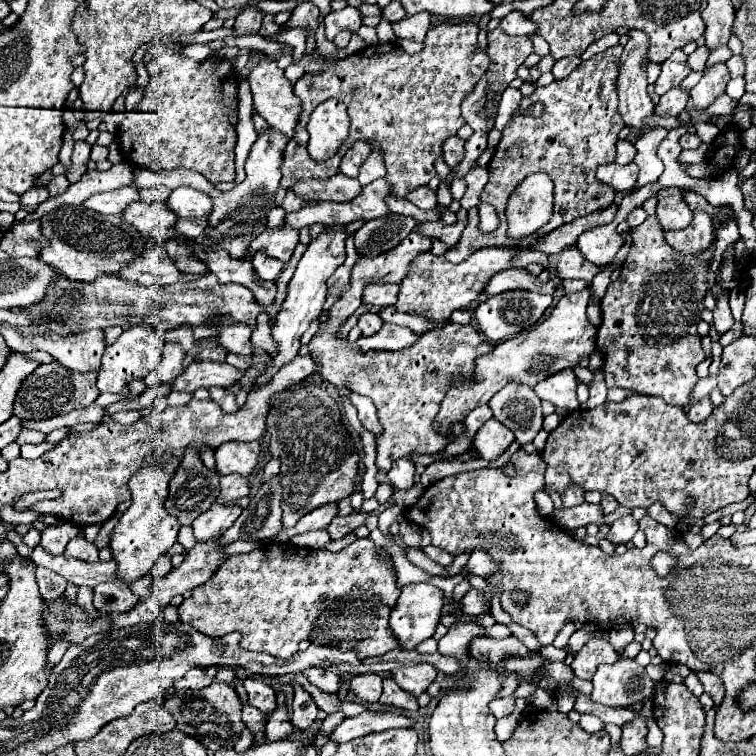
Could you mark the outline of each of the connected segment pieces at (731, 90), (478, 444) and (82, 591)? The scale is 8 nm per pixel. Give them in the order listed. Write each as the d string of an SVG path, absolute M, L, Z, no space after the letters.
M732 79L730 83L728 83L728 87L726 87L726 93L732 97L732 99L740 99L746 91L744 91L744 79Z
M490 419L478 429L478 433L474 437L474 447L482 455L482 459L494 461L506 451L506 447L512 441L514 441L512 431L506 425L502 425L500 421Z
M78 587L78 595L76 595L76 603L80 603L80 607L84 607L88 613L92 613L92 589L88 587Z

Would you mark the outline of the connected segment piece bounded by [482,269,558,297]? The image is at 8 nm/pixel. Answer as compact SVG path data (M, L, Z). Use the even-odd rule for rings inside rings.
M504 269L498 271L496 275L490 277L490 281L484 287L484 295L492 297L498 295L502 291L514 291L514 289L524 289L524 291L532 291L532 293L554 293L554 289L558 287L556 281L548 281L548 283L540 283L534 275L530 275L526 269Z

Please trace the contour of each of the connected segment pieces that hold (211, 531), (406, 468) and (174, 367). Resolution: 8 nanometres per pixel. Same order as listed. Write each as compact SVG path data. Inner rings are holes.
M212 505L208 511L204 511L202 515L198 515L192 523L194 529L194 537L196 541L210 541L210 539L218 539L242 513L242 509L238 505Z
M396 459L388 471L388 481L400 491L408 491L414 485L414 463L410 459Z
M164 343L162 349L162 361L158 367L144 379L148 387L156 387L162 383L170 383L176 379L176 375L182 373L182 361L184 361L184 351L178 343Z

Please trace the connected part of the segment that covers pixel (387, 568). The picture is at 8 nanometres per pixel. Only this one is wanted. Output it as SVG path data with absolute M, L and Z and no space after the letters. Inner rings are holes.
M364 537L356 539L352 545L348 545L338 553L326 549L294 547L292 543L266 543L250 553L228 557L220 565L220 569L208 579L208 583L196 587L192 595L178 605L178 617L180 623L188 623L208 637L224 637L230 631L240 631L242 635L240 647L248 651L260 651L272 657L288 659L298 651L302 639L310 639L314 635L318 617L326 609L338 605L340 599L348 595L352 589L372 591L388 607L396 605L400 587L396 585L394 565L388 559L380 557L378 547L374 545L372 539L364 539Z

